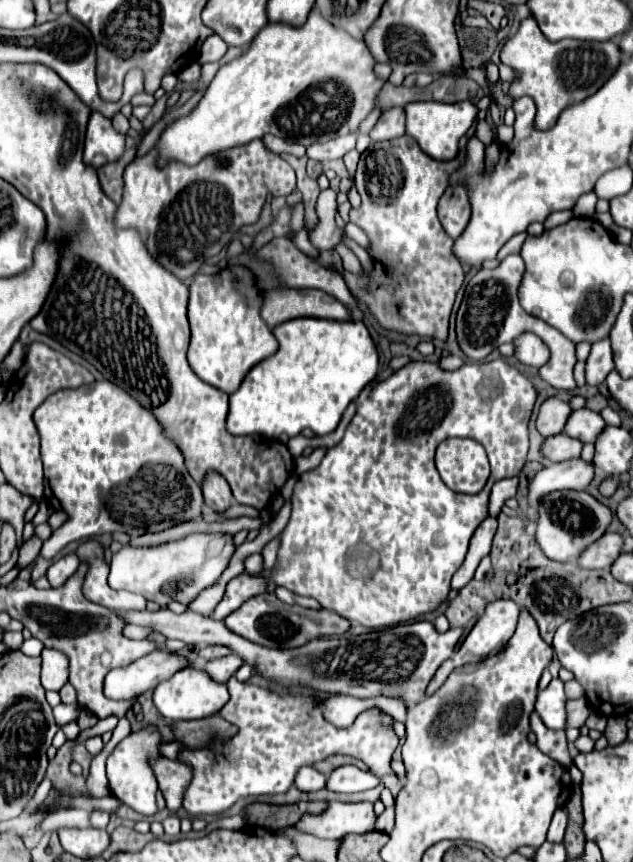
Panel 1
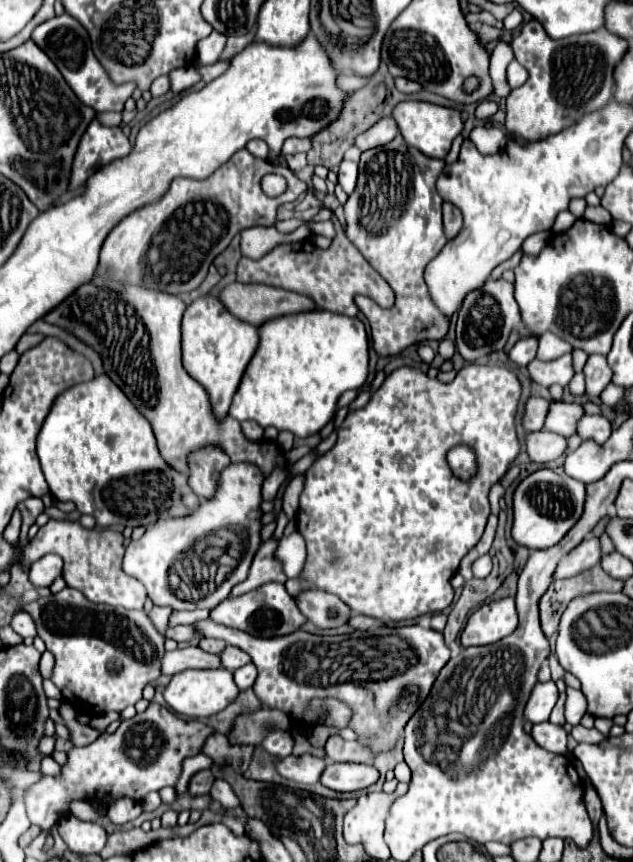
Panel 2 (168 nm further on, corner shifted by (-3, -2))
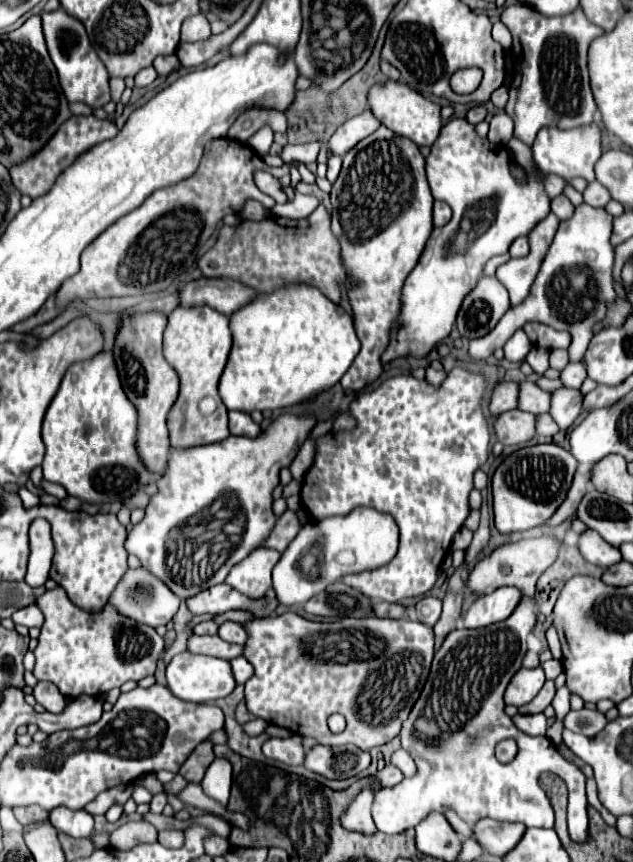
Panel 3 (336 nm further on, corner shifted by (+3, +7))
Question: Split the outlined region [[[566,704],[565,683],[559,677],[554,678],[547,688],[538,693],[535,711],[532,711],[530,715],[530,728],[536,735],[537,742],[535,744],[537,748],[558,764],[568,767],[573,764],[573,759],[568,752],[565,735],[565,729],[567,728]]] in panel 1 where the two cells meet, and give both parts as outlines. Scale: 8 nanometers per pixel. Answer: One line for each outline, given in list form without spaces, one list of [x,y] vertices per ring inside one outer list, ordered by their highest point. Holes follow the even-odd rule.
[[[557,677],[548,687],[539,691],[535,711],[548,729],[563,730],[567,728],[567,696],[565,683]]]
[[[536,711],[530,715],[530,728],[537,738],[537,748],[558,764],[568,767],[573,764],[563,730],[548,729]]]

